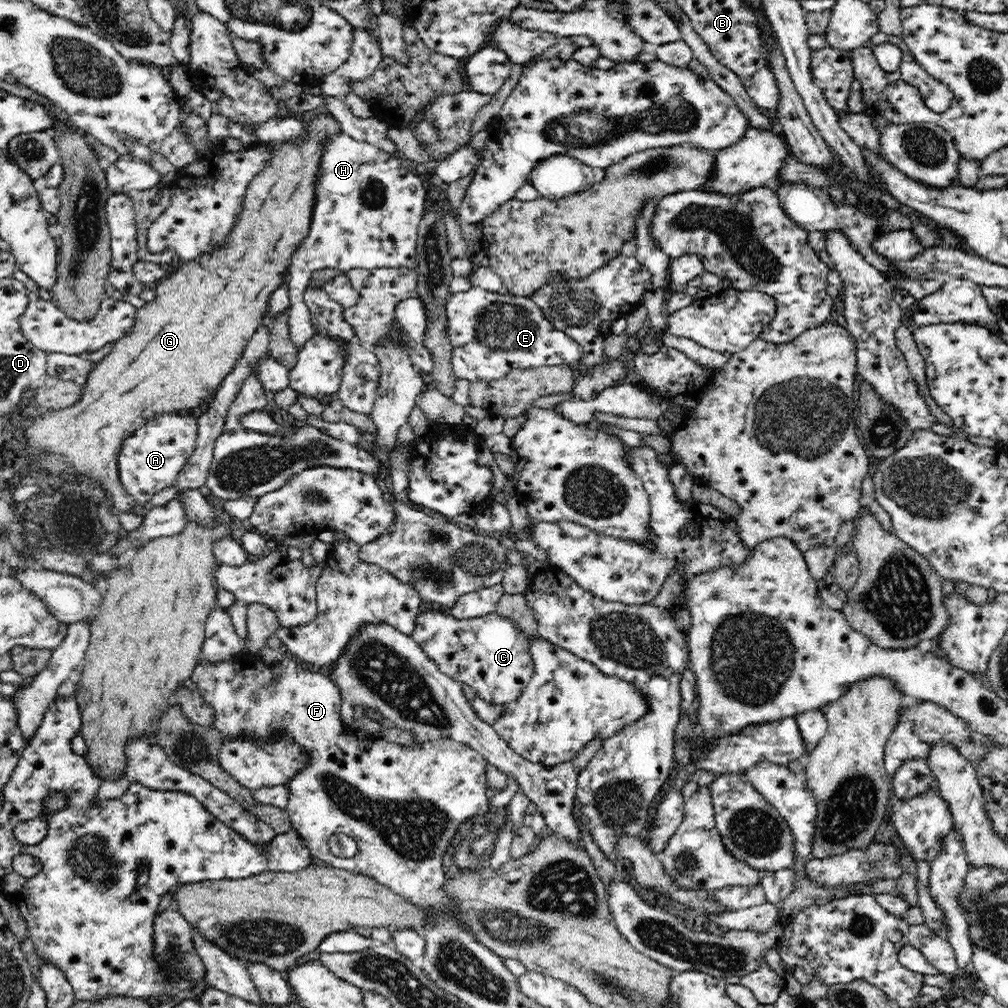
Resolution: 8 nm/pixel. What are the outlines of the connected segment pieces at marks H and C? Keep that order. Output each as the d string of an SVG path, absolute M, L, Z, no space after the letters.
M348 134L334 136L328 142L328 150L321 162L321 171L317 175L313 219L309 236L298 244L291 256L287 283L290 295L289 317L287 320L290 339L300 350L303 344L315 334L310 323L310 309L304 296L314 271L323 268L349 271L353 268L412 268L416 269L416 246L419 225L425 215L426 190L420 177L407 170L398 158L393 158L378 147L364 141L353 140Z
M446 611L420 612L411 637L423 649L428 658L436 663L438 670L459 683L468 684L476 690L476 695L492 704L504 705L516 700L522 694L534 672L529 639L519 630L516 623L496 613L474 619L457 620L449 616Z

